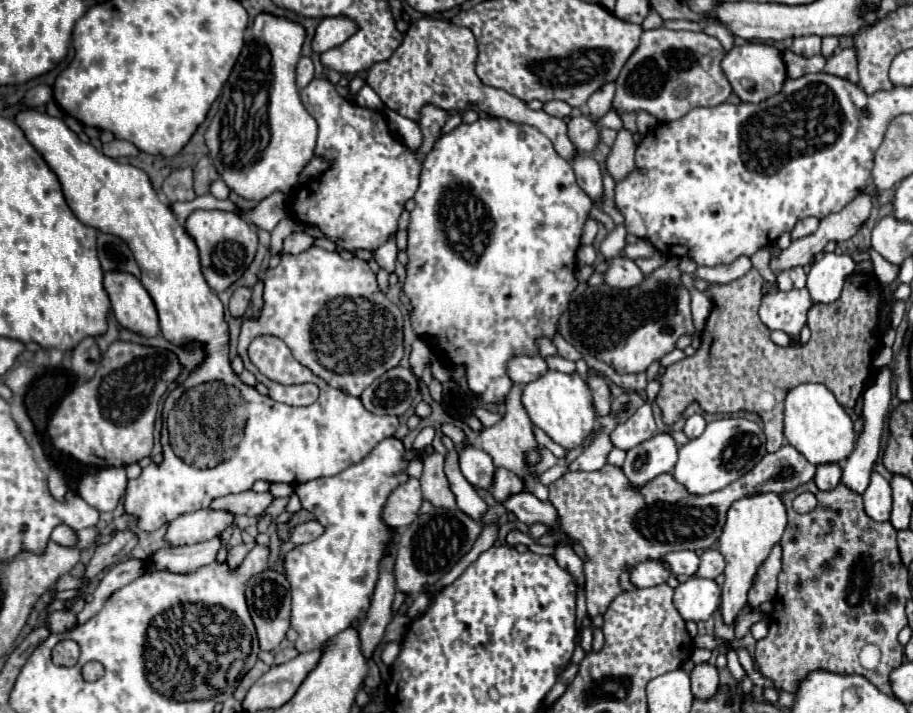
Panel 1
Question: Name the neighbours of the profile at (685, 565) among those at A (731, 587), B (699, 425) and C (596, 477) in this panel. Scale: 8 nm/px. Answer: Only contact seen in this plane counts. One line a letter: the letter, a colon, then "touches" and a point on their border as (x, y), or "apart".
A: apart
B: apart
C: touches (679, 550)

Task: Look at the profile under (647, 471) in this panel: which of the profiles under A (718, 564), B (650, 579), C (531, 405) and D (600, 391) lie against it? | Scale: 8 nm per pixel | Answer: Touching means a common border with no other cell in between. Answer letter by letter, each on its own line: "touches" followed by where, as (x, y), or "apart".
A: apart
B: apart
C: apart
D: apart

